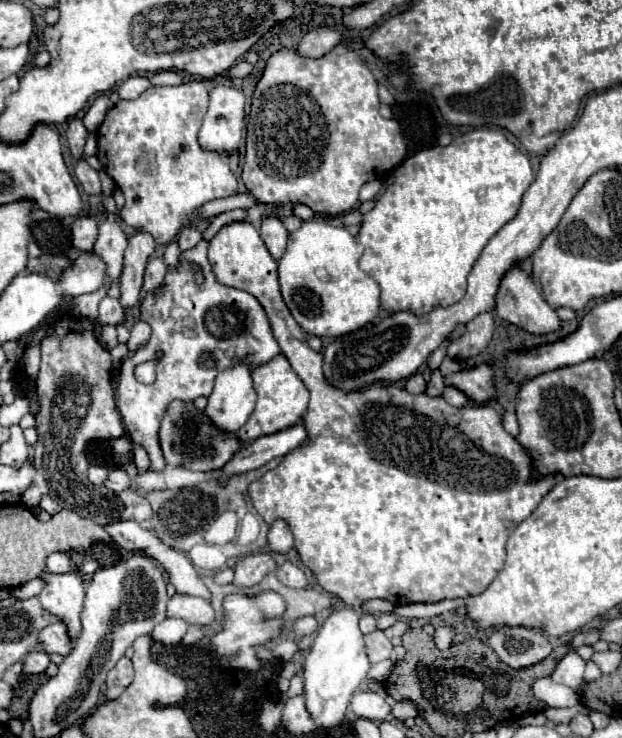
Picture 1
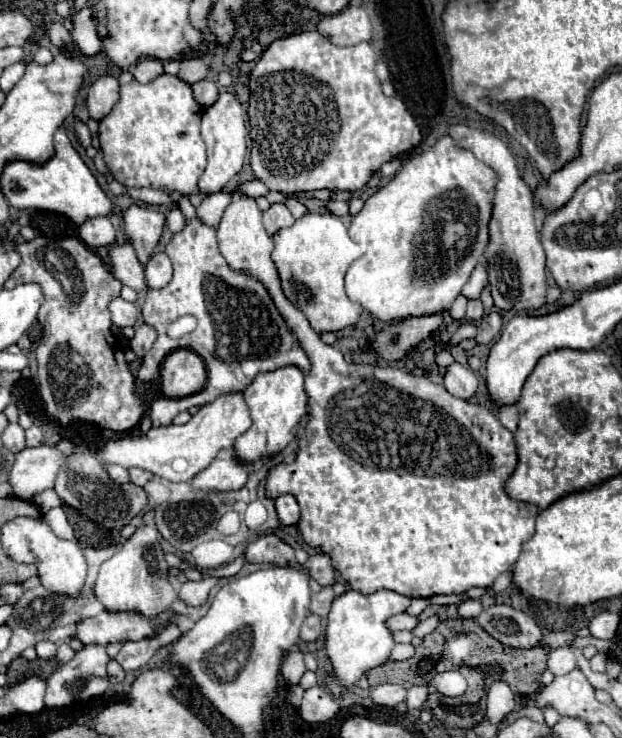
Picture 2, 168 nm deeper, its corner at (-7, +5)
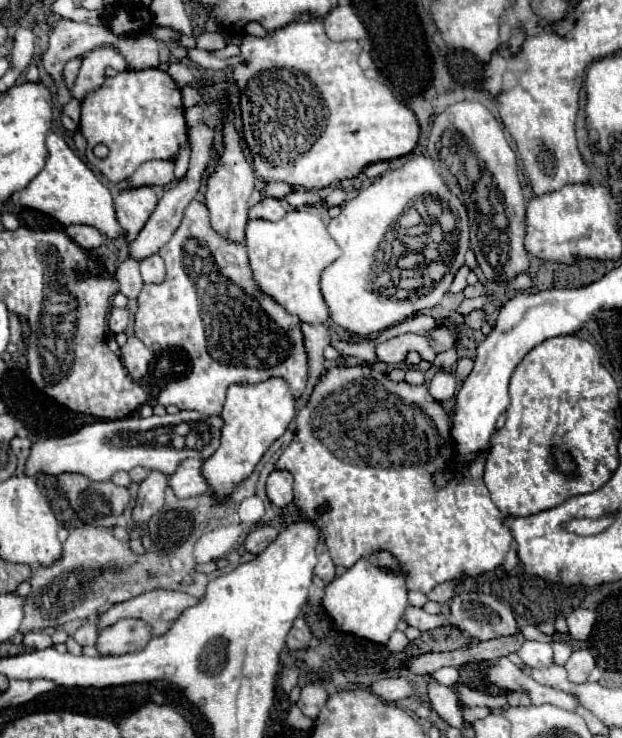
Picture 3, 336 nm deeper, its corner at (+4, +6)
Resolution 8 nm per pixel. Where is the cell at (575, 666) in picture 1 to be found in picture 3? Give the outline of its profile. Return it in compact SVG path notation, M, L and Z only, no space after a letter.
M524 640L524 644L518 650L518 656L524 664L534 668L546 668L552 664L552 646L548 642L538 640Z

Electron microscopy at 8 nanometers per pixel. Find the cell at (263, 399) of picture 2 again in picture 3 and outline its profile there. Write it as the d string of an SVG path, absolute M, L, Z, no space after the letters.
M270 378L252 386L230 386L220 416L224 420L220 446L208 460L204 460L202 476L216 496L230 496L236 486L252 474L272 442L286 432L294 418L294 398L282 378Z

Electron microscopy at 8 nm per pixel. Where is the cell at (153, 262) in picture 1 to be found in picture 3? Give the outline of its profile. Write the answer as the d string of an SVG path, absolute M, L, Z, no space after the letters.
M152 254L150 258L140 262L140 272L142 272L142 278L146 284L160 284L166 276L164 260L158 254Z

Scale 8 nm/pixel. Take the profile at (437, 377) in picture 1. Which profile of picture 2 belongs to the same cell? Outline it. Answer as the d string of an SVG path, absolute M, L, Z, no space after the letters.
M471 323L461 325L461 327L457 329L457 333L443 345L443 349L445 349L445 351L451 351L451 347L459 345L459 341L461 341L461 339L467 339L467 337L475 337L475 325L471 325Z

